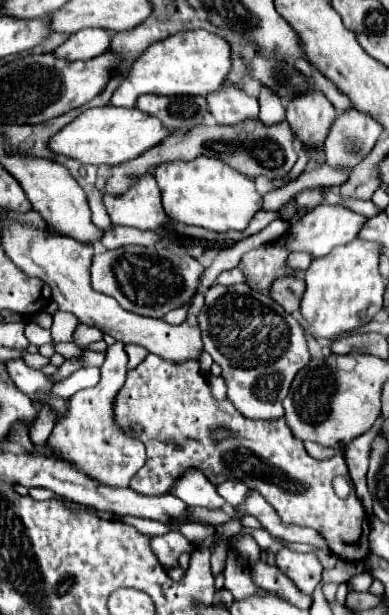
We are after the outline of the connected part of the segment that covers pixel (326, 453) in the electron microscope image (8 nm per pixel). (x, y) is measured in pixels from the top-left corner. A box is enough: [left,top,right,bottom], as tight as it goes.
[304,443,336,459]

